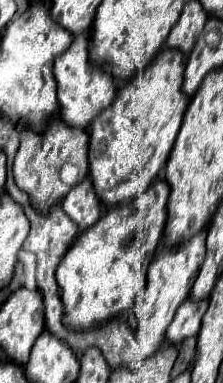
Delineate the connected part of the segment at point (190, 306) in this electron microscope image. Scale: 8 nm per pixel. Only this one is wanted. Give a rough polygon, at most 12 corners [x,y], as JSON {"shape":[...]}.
{"shape":[[187,299],[167,329],[167,341],[179,345],[195,337],[207,301]]}

